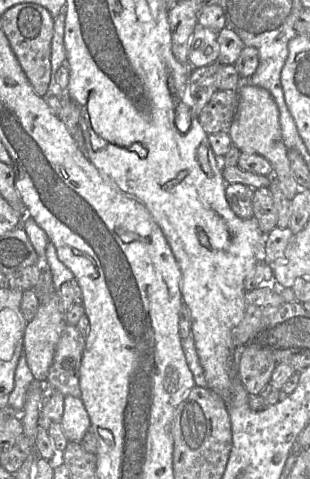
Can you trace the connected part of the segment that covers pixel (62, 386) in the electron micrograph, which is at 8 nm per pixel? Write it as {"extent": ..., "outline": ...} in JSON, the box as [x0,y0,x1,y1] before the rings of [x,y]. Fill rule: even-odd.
{"extent":[46,323,85,398],"outline":[[[67,323],[56,345],[46,382],[64,396],[81,398],[80,366],[85,337],[75,325]]]}

